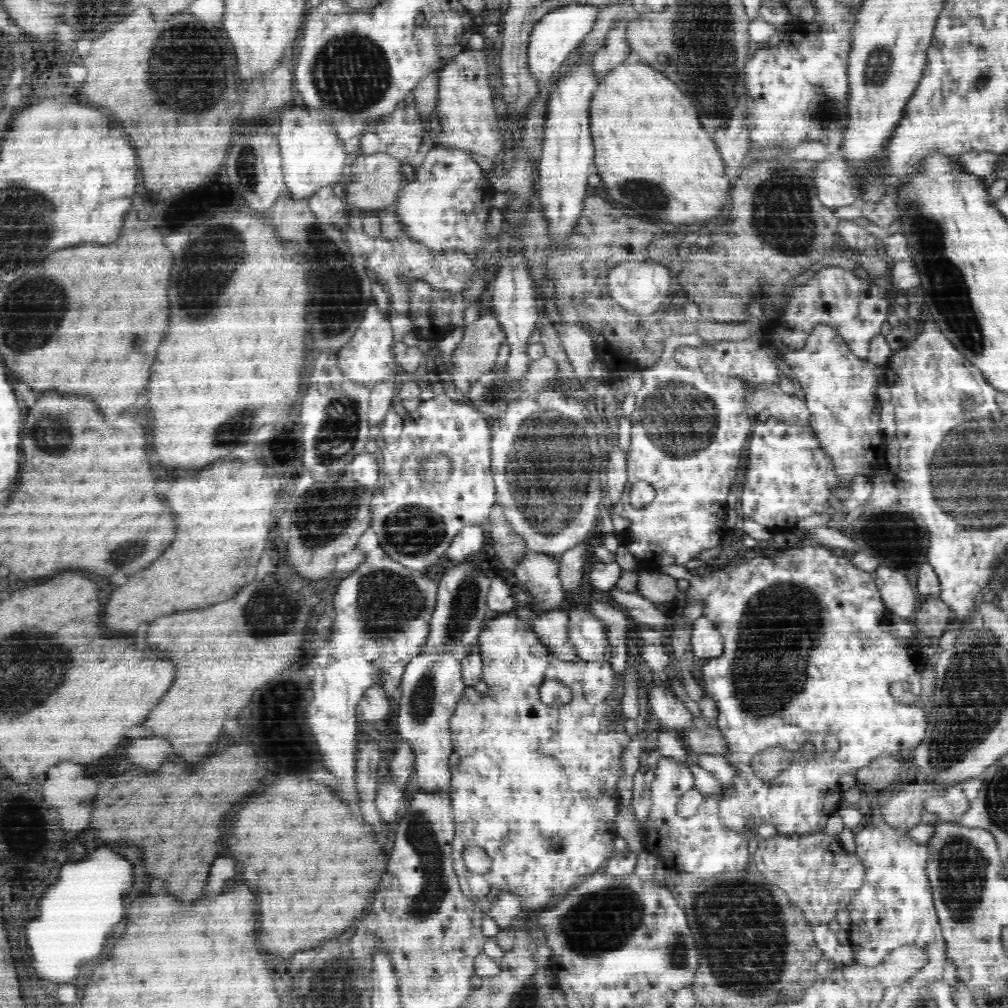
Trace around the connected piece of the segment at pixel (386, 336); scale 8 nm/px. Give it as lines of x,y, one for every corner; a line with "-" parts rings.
373,301
364,314
363,322
352,338
346,343
344,350
339,350
339,366
342,367
344,375
360,385
372,387
380,381
396,378
396,372
400,371
392,350
394,340
392,339
392,327
389,316
382,314
375,307

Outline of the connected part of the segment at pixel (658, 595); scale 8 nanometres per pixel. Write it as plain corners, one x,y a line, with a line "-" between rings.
659,570
638,571
638,592
644,599
654,604
668,603
678,595
676,578

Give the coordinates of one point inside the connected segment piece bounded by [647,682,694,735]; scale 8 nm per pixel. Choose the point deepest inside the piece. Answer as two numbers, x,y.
671,713

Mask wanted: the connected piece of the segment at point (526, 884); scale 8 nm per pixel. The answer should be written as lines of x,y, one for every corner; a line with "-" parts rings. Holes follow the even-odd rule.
515,612
504,613
492,618
481,630
478,638
480,645
480,657
482,657
482,680
487,684
486,694
479,694
475,689
465,687
462,698
456,703
454,714
450,723
451,741
453,752
459,756
456,766
449,766
451,772
451,806
456,810
455,837
453,838
453,863
455,873
459,878
460,890
472,899
481,899
489,893
492,887
498,888
500,892
511,891
514,894
522,895
523,912
532,909
545,909
545,904
555,894
564,894
574,887
574,884
582,878
601,870
607,860
614,856
614,839
618,827
616,820
621,815
619,796
616,793
616,784
622,776
622,764
620,757
622,750
630,742
630,737
624,729
624,716
617,718
617,710
621,710
623,699
623,675
615,674
610,662
601,659
596,662
567,662
552,656
549,650
538,640
533,626
518,619
-
546,680
559,680
563,682
572,693
570,702
559,705
549,705
542,702
539,695
539,688
-
469,846
483,848
492,859
490,872
486,874
471,874
465,870
464,849

